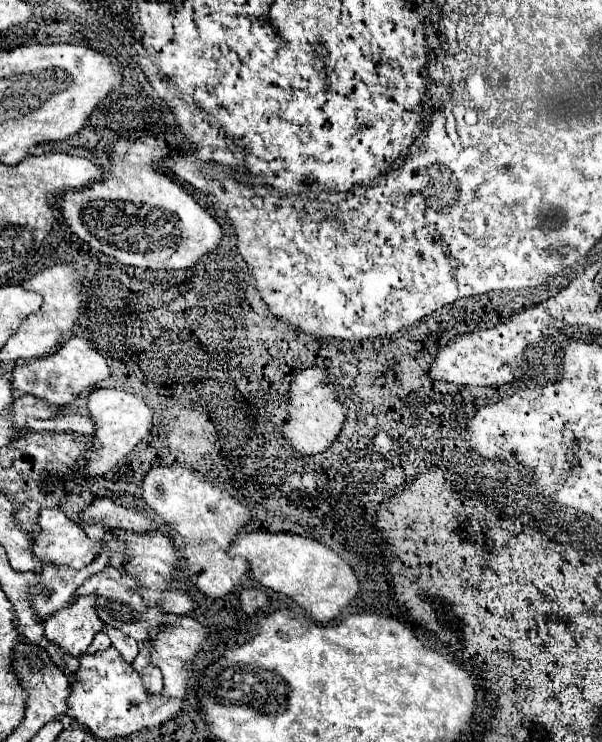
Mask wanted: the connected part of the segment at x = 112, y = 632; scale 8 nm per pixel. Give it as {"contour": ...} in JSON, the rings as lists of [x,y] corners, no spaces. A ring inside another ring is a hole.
{"contour":[[[110,625],[104,627],[104,631],[108,633],[112,645],[122,653],[122,657],[124,657],[128,663],[132,663],[134,657],[138,655],[138,643],[136,643],[134,639],[130,639],[128,635],[124,635],[122,631],[116,631],[116,629],[110,627]]]}

